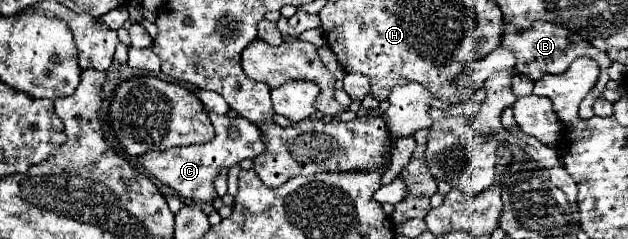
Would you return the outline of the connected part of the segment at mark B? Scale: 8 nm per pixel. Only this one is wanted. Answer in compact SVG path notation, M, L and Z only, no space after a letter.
M548 23L534 25L530 30L522 34L506 33L503 37L502 44L506 48L513 48L513 53L516 57L515 70L519 74L525 74L525 76L533 78L533 80L539 80L539 76L543 76L543 74L559 74L559 72L564 72L571 62L578 57L587 56L587 58L595 60L599 64L599 80L595 82L595 86L591 88L591 92L583 98L581 108L579 108L579 116L581 118L591 118L593 116L593 102L605 90L605 82L609 80L607 68L609 68L611 60L607 58L605 52L597 50L589 42L581 39L579 34L569 32L566 28L558 27L556 24Z

